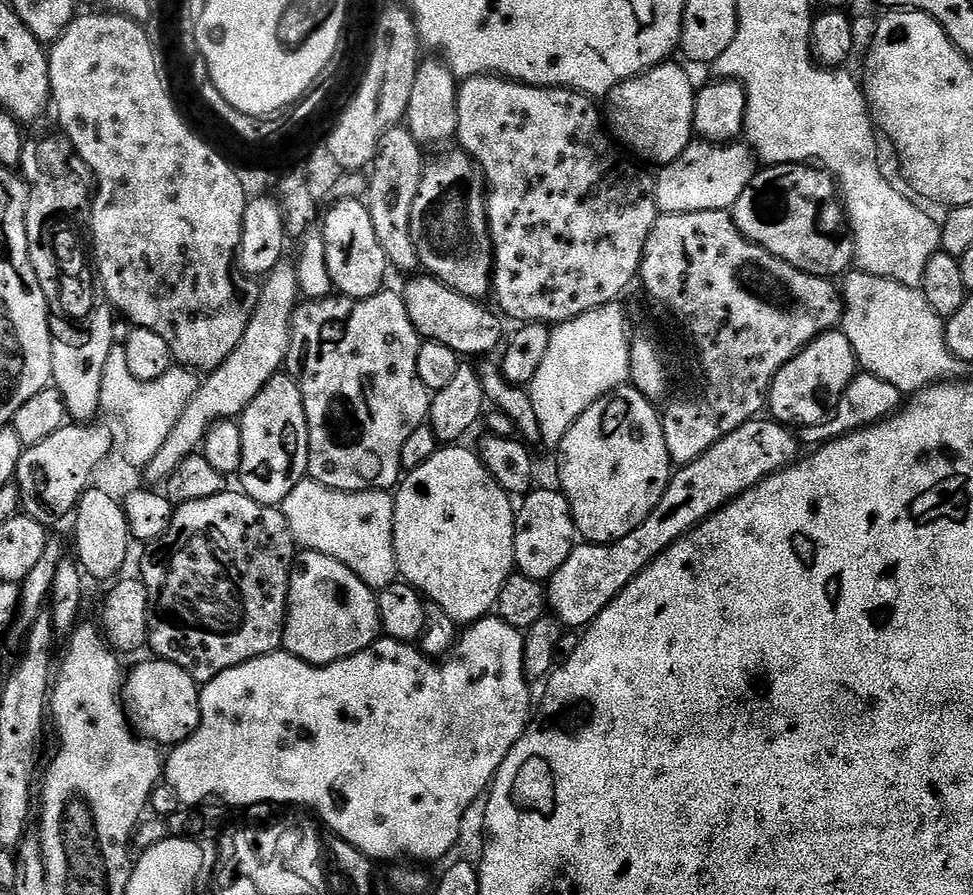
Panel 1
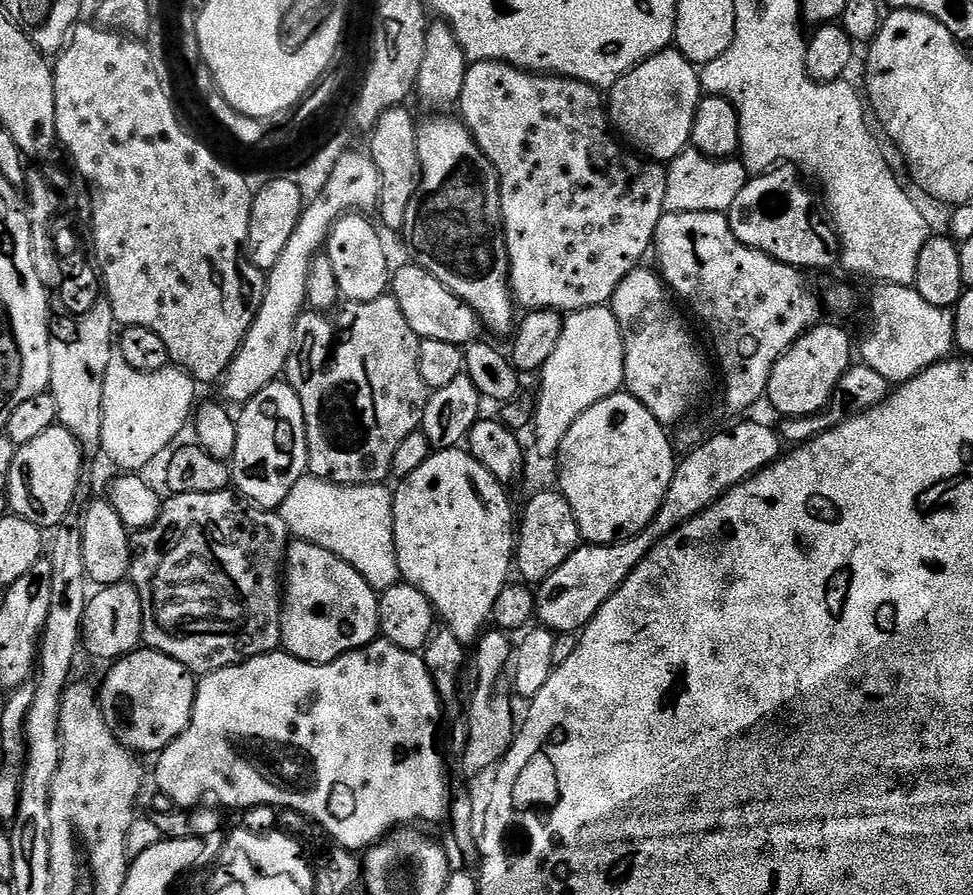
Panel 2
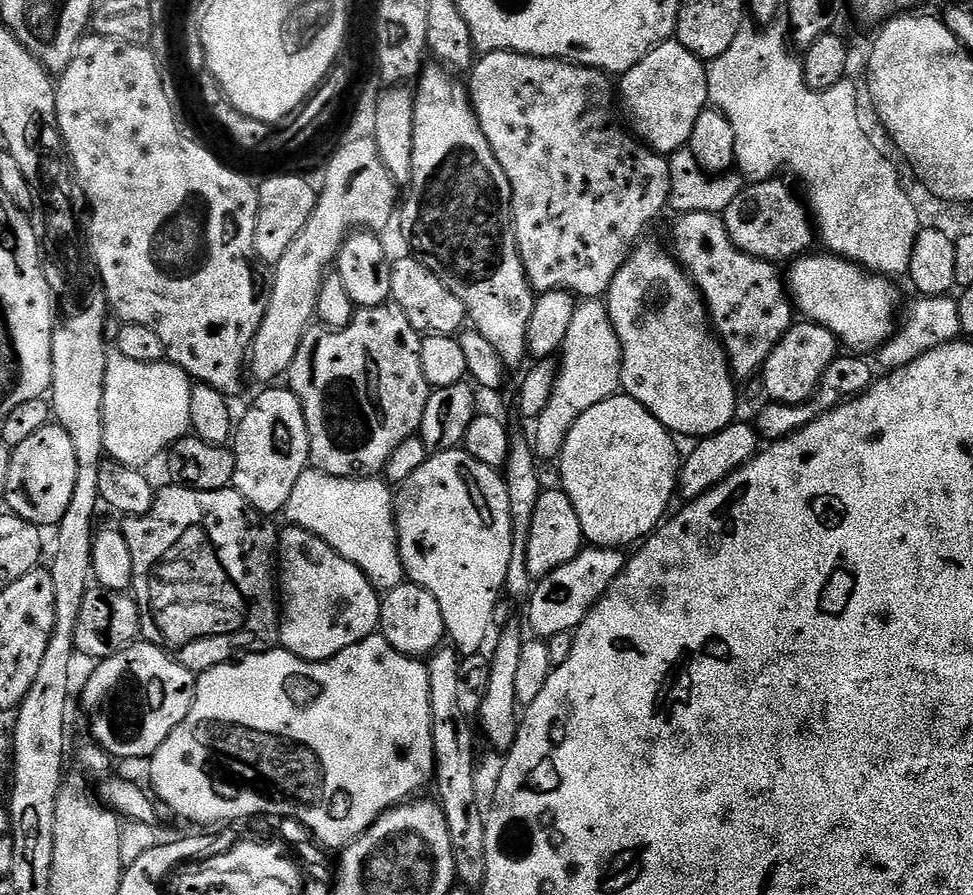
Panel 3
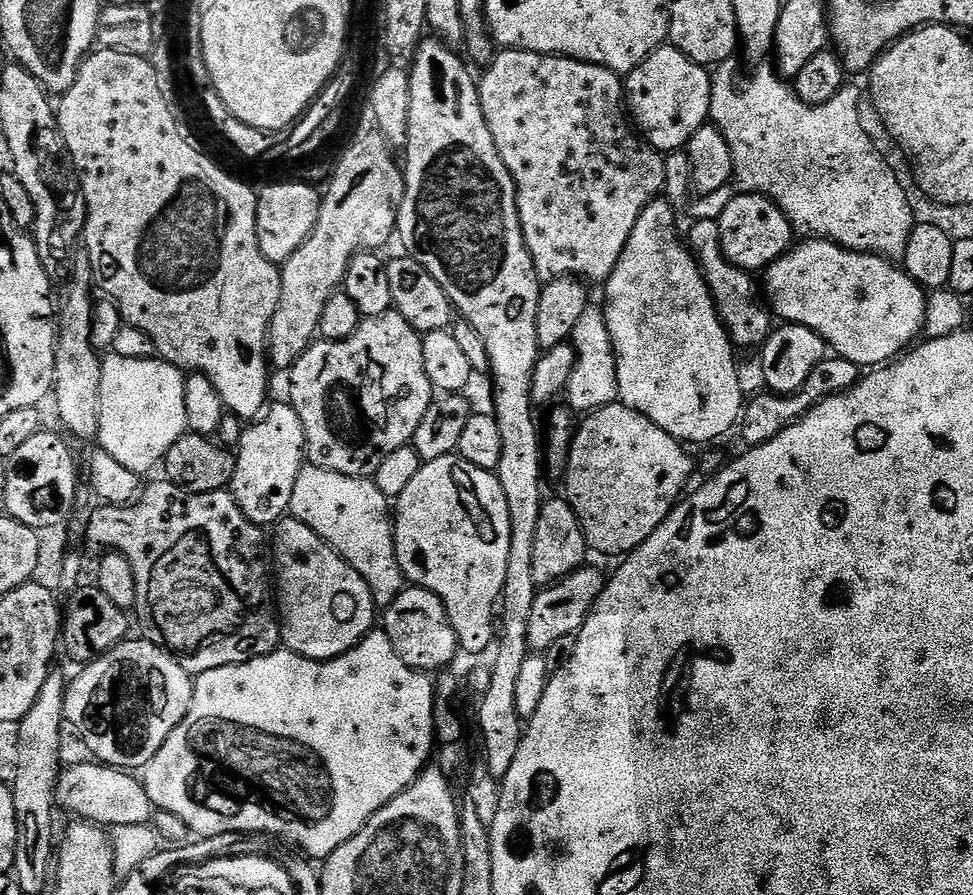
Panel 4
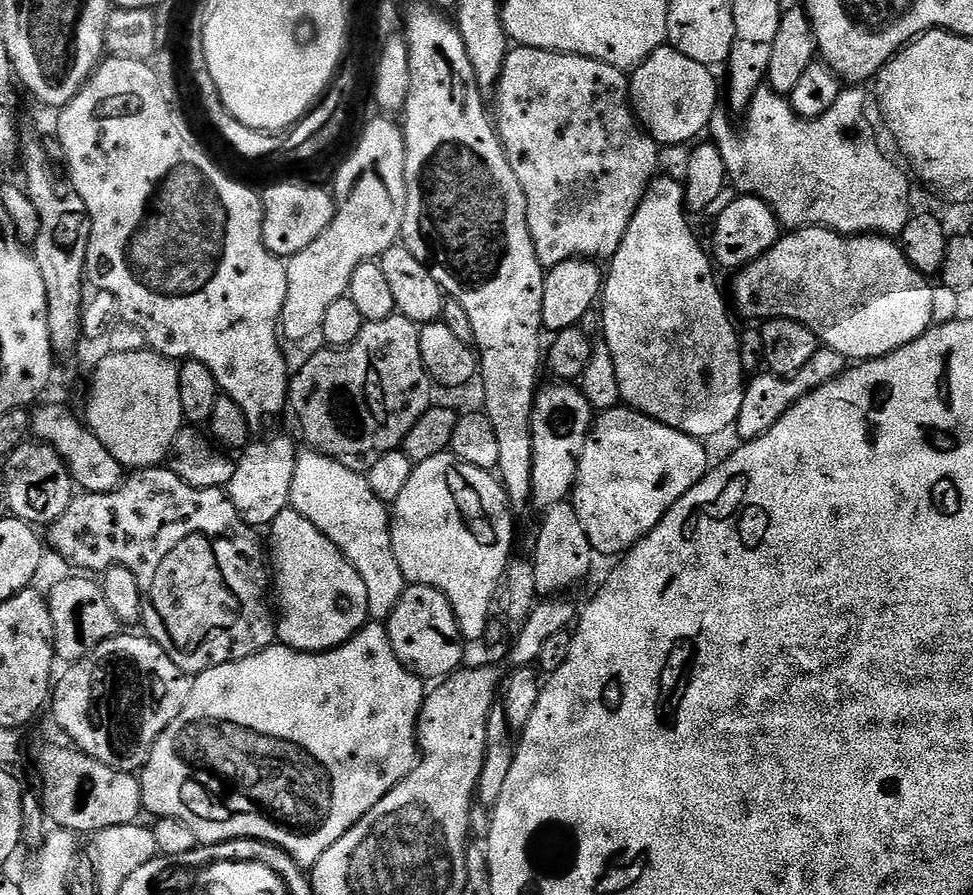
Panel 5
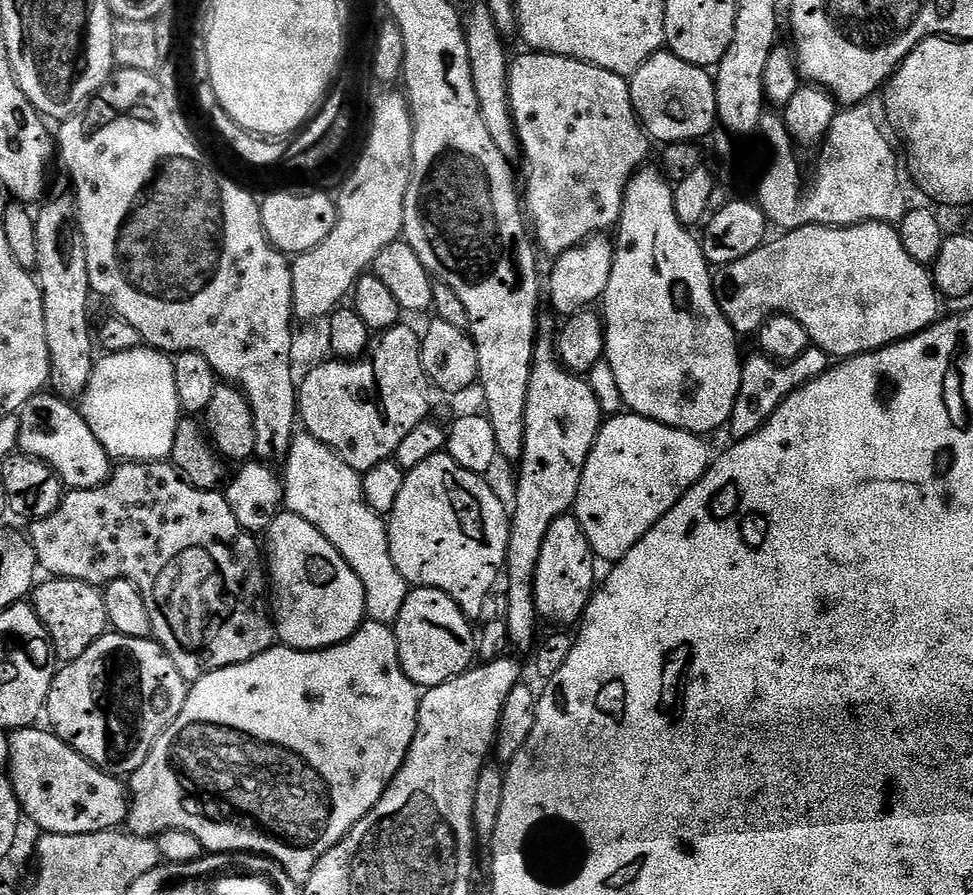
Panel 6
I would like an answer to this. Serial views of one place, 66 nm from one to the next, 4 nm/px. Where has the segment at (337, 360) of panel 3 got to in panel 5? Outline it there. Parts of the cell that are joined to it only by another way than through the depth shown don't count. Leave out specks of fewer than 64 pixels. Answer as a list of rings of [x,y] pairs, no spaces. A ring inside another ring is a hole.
[[[397,314],[390,318],[382,318],[382,322],[365,323],[358,338],[354,338],[354,342],[350,342],[345,348],[325,347],[323,351],[314,353],[297,372],[295,369],[288,386],[288,402],[291,411],[296,411],[296,420],[300,423],[305,438],[308,439],[307,447],[311,451],[321,452],[323,456],[334,458],[334,462],[342,462],[342,466],[346,466],[350,470],[367,474],[370,466],[374,466],[374,462],[378,462],[378,458],[382,458],[382,454],[395,452],[403,445],[406,434],[410,434],[410,430],[414,430],[414,422],[418,422],[418,418],[422,418],[422,414],[426,414],[426,410],[433,407],[432,391],[434,391],[434,385],[422,362],[420,328],[412,320],[407,320],[406,317]]]

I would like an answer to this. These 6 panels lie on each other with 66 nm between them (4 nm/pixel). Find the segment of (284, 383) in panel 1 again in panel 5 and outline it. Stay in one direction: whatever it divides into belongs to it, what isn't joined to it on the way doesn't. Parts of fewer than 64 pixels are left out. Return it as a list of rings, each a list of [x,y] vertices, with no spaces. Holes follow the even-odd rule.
[[[272,436],[269,440],[249,443],[239,453],[238,463],[234,470],[234,478],[226,491],[234,502],[234,510],[251,528],[260,530],[271,526],[274,518],[289,507],[290,486],[294,478],[294,466],[298,455],[298,447],[288,436]],[[264,524],[264,525],[263,525]]]

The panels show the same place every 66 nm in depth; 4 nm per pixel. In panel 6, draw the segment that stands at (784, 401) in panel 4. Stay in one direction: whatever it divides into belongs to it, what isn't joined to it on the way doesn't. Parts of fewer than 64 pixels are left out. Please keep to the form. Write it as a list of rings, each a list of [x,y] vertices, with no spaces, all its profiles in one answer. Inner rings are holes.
[[[815,346],[808,347],[805,352],[798,354],[796,360],[789,360],[785,364],[763,354],[755,355],[745,355],[740,366],[742,382],[738,386],[738,398],[734,398],[732,416],[726,425],[726,432],[732,435],[733,441],[750,438],[750,434],[757,432],[768,421],[770,414],[778,410],[778,406],[787,396],[794,394],[794,390],[806,386],[814,378],[818,378],[830,367],[828,353]]]

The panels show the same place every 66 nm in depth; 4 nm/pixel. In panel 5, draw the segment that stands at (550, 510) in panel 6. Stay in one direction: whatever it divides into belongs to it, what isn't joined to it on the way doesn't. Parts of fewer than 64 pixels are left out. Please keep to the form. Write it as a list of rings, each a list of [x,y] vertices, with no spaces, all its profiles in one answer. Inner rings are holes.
[[[548,382],[537,391],[532,407],[532,442],[534,470],[532,471],[533,509],[547,510],[563,504],[571,497],[576,484],[576,471],[588,434],[594,423],[592,403],[579,387],[568,382]],[[545,387],[545,388],[544,388]]]

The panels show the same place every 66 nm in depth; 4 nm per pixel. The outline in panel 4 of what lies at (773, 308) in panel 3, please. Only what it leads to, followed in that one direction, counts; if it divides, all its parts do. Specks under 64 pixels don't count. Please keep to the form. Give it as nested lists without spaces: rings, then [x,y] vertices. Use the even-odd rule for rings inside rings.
[[[715,219],[698,221],[689,232],[686,232],[686,243],[692,249],[696,261],[700,263],[700,269],[706,278],[708,289],[712,292],[716,309],[720,312],[720,321],[728,329],[728,336],[732,339],[733,345],[740,350],[750,347],[751,344],[763,345],[774,327],[773,313],[762,303],[758,295],[757,281],[756,284],[752,281],[755,280],[753,273],[745,272],[724,257],[720,245],[719,223]]]

